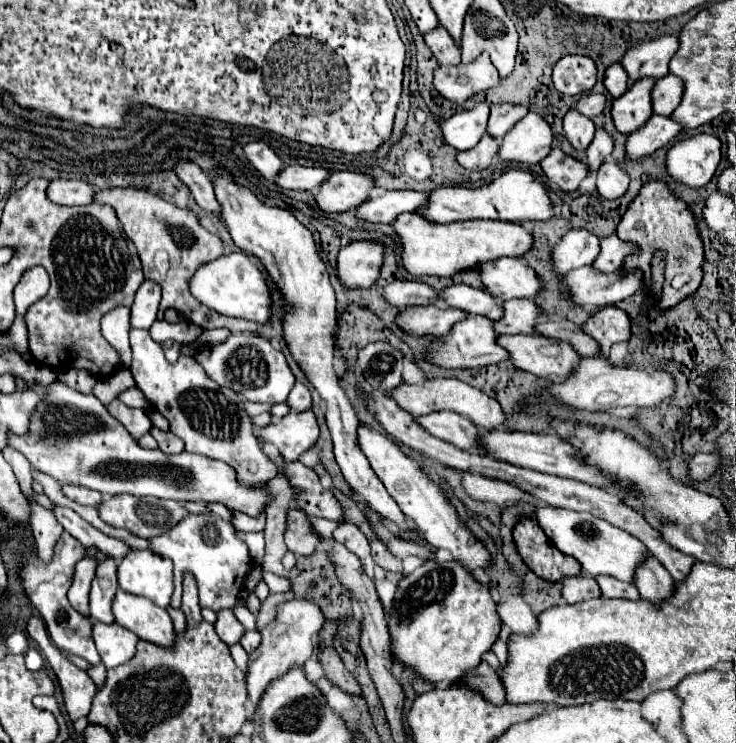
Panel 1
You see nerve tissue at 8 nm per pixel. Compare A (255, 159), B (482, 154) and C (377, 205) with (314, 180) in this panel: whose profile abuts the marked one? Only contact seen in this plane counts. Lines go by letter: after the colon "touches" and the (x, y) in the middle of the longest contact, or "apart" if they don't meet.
A: touches (278, 173)
B: apart
C: apart

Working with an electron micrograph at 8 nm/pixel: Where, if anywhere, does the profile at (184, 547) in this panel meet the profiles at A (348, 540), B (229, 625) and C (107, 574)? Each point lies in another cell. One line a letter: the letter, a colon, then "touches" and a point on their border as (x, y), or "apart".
A: apart
B: touches (224, 608)
C: apart

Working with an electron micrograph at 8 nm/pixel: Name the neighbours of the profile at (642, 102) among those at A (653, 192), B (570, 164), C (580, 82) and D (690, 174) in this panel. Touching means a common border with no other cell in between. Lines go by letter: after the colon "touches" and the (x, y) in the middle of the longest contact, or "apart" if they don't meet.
A: apart
B: apart
C: apart
D: apart

